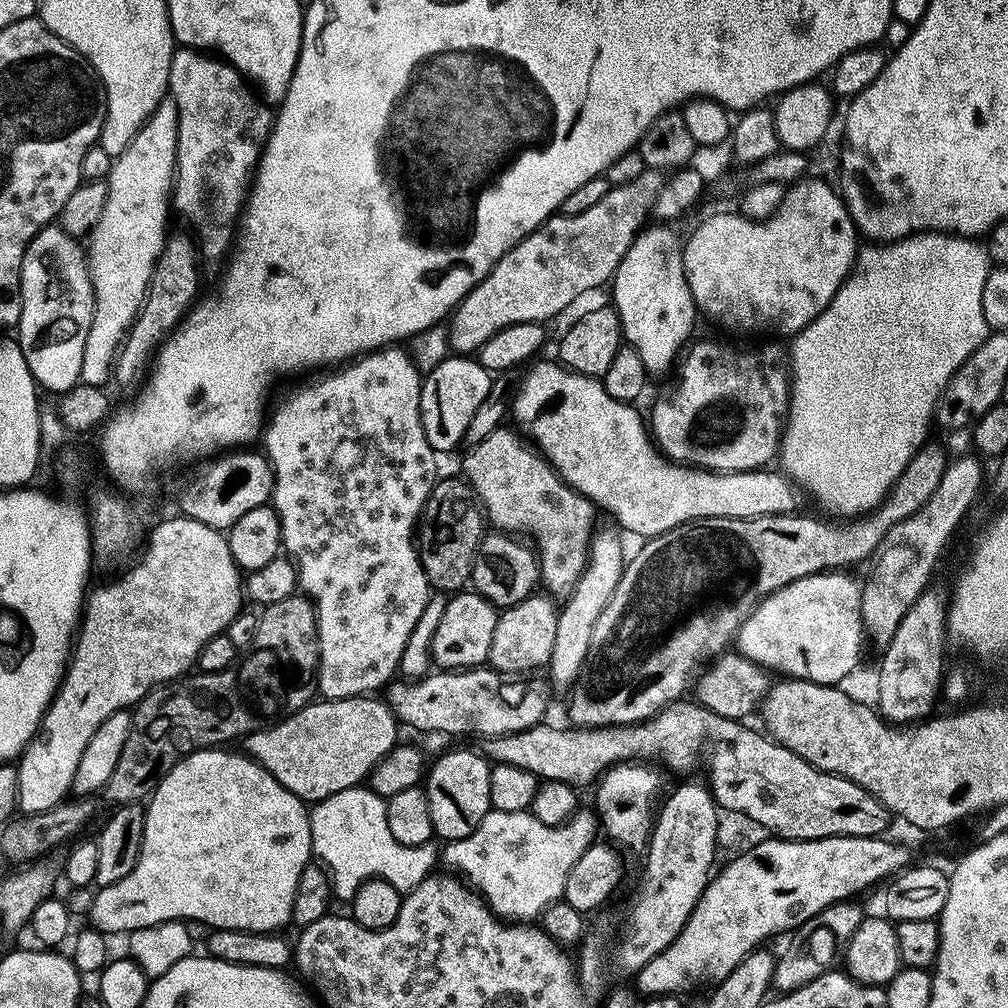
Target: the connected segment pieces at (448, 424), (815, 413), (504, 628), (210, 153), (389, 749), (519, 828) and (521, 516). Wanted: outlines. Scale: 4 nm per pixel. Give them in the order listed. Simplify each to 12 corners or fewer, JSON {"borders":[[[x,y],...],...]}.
{"borders":[[[459,354],[423,377],[422,426],[438,454],[463,445],[493,373]],[[983,243],[868,246],[791,341],[783,471],[841,521],[990,335]],[[533,594],[494,630],[490,664],[505,677],[549,667],[555,599]],[[181,47],[174,208],[203,259],[233,251],[274,112]],[[380,698],[313,702],[243,751],[315,806],[397,748]],[[491,811],[442,864],[497,916],[536,922],[597,843],[595,811],[551,828]],[[511,427],[468,453],[487,523],[538,549],[571,597],[596,505]]]}

